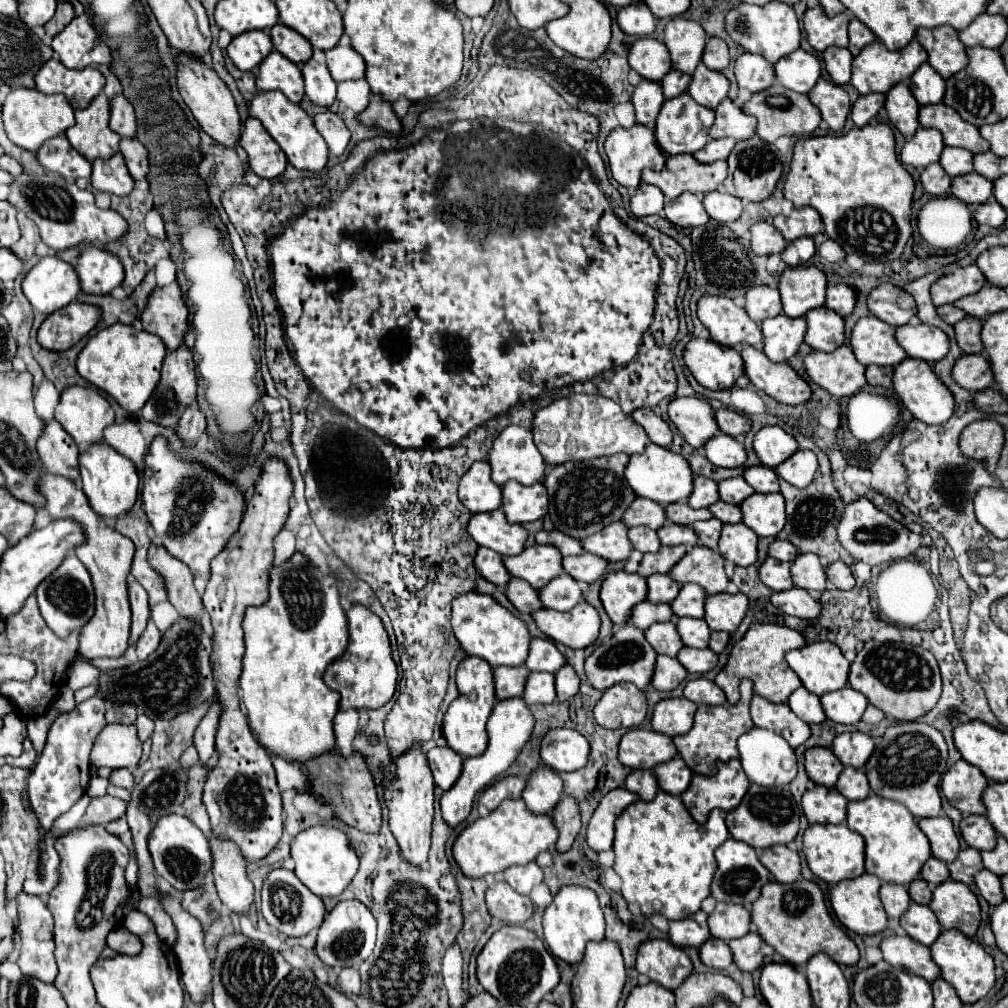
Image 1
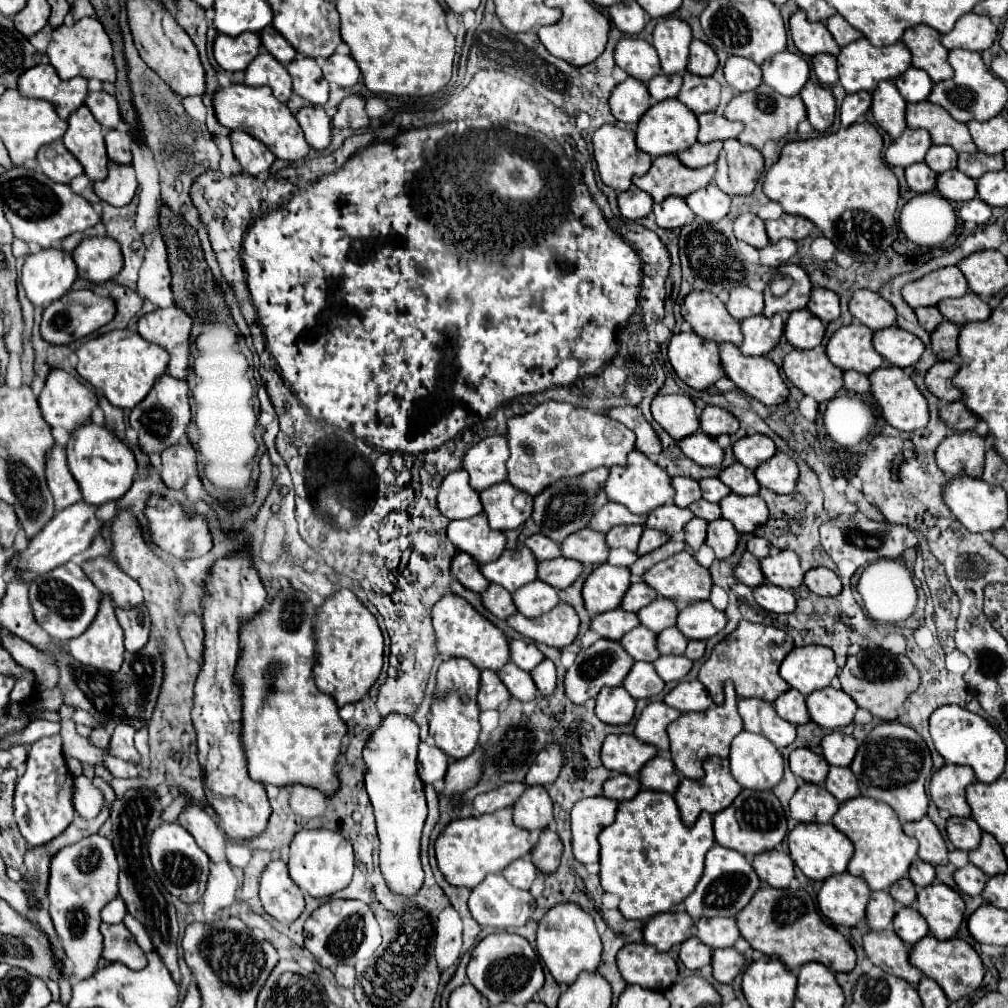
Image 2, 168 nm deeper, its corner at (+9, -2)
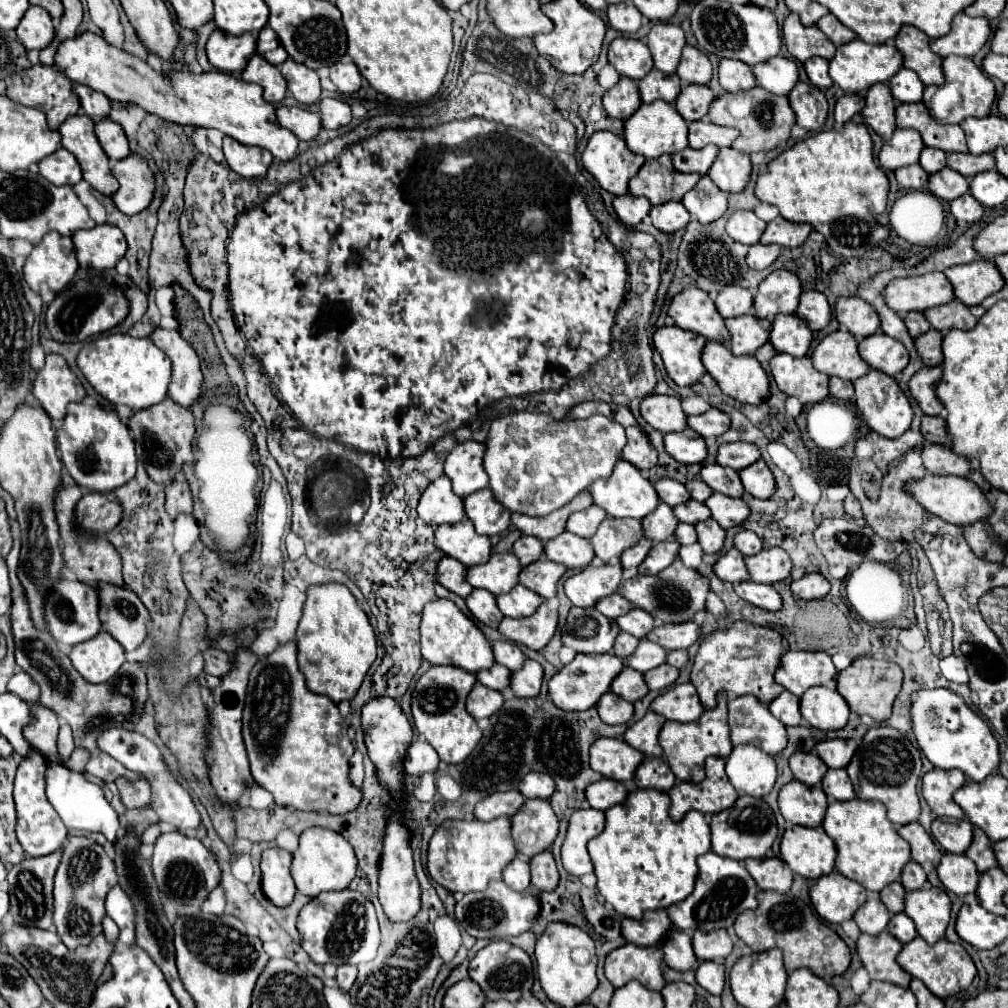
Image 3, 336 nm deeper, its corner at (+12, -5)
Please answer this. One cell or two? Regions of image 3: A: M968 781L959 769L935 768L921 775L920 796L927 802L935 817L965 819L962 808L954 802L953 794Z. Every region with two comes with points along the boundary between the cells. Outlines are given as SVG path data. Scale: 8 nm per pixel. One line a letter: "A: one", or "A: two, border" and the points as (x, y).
A: one

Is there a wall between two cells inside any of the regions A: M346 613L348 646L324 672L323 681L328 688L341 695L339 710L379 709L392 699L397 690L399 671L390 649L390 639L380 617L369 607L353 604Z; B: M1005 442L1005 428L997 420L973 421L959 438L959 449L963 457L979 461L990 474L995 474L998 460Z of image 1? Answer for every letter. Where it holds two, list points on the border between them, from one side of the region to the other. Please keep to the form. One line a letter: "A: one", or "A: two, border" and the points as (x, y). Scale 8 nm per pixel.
A: one
B: one

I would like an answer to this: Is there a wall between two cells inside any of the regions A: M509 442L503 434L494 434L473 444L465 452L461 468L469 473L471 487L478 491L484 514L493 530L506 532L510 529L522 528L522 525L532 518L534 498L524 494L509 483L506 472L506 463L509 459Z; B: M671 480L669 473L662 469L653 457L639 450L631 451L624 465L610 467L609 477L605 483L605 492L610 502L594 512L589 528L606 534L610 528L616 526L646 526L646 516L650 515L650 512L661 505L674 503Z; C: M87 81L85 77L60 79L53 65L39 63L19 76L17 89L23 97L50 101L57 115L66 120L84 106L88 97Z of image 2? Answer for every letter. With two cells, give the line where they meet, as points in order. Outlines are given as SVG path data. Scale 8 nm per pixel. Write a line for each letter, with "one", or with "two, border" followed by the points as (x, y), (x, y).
A: two, border (507, 480), (496, 482), (479, 493)
B: two, border (610, 502), (617, 502), (626, 506), (633, 513), (645, 516)
C: one

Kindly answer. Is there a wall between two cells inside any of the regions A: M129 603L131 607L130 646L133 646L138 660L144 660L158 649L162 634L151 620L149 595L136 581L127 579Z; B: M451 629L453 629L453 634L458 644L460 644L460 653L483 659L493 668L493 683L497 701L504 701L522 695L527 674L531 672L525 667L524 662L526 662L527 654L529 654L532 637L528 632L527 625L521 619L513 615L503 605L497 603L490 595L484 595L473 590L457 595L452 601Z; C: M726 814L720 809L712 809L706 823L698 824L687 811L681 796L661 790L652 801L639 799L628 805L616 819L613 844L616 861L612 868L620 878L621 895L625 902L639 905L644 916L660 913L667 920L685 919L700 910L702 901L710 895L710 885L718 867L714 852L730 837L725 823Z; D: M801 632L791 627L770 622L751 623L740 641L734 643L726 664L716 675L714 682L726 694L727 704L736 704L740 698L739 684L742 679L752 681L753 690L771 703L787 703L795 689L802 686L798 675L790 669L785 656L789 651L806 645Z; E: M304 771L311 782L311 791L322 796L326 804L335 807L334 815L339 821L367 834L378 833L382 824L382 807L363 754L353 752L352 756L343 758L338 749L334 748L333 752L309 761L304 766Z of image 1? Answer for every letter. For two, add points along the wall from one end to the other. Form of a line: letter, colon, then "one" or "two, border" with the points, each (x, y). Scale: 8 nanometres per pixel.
A: two, border (150, 620), (146, 622), (145, 628), (133, 646)
B: two, border (523, 665), (501, 665), (493, 668)
C: one
D: one
E: one

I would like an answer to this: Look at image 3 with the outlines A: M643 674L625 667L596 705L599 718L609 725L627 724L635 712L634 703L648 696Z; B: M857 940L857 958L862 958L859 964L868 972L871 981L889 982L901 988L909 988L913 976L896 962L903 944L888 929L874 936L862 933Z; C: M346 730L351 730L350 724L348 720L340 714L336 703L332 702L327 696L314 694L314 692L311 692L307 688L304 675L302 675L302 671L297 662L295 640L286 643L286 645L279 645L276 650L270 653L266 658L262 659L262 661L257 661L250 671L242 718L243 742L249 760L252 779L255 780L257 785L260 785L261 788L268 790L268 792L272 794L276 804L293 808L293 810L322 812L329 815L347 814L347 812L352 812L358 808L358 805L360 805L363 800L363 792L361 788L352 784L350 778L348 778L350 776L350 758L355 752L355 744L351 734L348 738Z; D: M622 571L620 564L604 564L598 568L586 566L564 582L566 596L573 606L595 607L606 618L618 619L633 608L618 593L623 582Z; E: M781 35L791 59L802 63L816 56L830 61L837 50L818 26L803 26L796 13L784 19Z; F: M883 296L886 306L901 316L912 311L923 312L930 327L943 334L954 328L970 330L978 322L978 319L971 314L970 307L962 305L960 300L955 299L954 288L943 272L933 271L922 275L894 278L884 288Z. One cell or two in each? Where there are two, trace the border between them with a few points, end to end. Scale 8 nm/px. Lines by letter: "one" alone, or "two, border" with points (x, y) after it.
A: two, border (609, 691), (613, 691), (633, 703)
B: one
C: one
D: two, border (617, 592), (615, 591), (602, 597), (595, 606)
E: one
F: two, border (954, 299), (940, 305), (928, 307), (922, 311)

